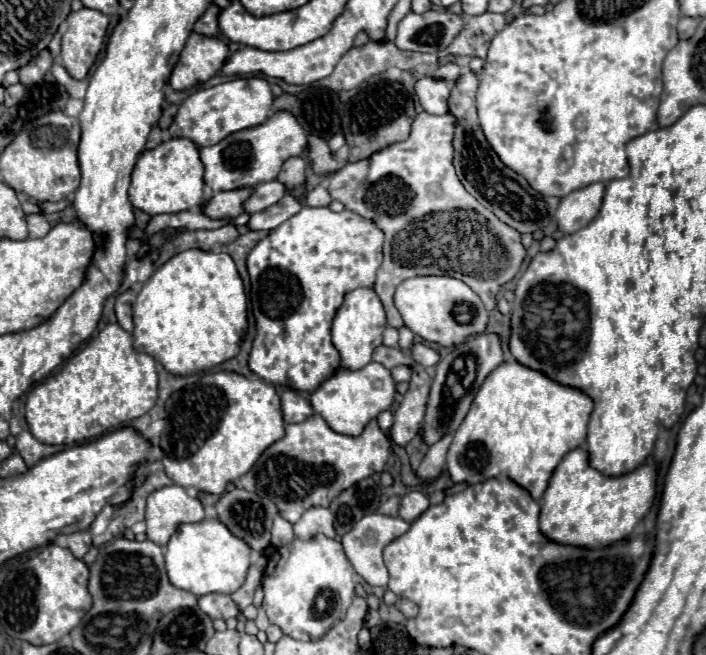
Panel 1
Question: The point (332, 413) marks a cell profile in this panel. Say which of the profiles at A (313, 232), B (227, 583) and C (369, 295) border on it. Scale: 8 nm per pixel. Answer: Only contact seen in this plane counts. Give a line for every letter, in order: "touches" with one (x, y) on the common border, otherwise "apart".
A: touches (324, 379)
B: apart
C: touches (355, 369)

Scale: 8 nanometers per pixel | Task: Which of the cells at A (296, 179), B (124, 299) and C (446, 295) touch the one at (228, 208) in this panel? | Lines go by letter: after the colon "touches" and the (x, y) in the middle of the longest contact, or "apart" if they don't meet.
A: apart
B: apart
C: apart

